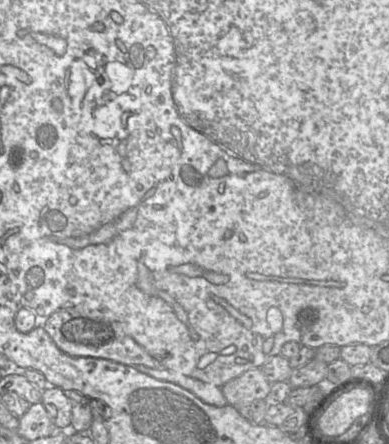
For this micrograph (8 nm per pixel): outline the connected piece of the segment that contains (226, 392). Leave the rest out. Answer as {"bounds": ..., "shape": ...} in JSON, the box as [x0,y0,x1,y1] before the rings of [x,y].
{"bounds":[222,368,271,409],"shape":[[[252,368],[224,384],[222,392],[227,404],[239,409],[255,400],[268,399],[271,385],[261,368]]]}

